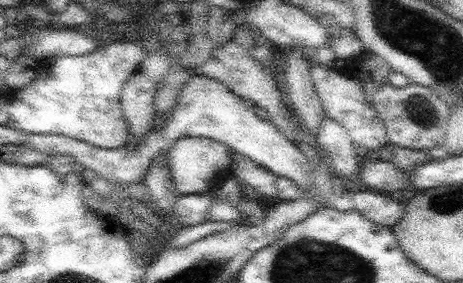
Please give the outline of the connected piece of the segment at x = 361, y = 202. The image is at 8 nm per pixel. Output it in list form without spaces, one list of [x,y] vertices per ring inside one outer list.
[[[358,191],[353,194],[353,204],[366,218],[376,224],[391,227],[405,215],[405,203],[392,200],[377,192]]]

